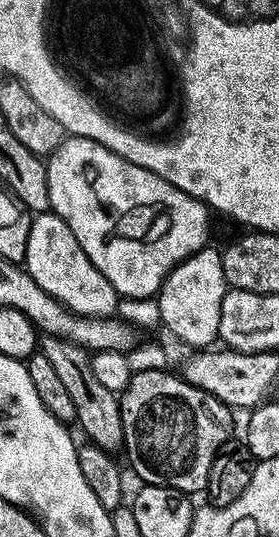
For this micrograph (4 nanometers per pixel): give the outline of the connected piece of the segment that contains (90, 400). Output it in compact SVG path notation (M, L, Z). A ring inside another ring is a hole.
M46 334L40 338L38 350L45 357L49 357L53 370L59 374L60 380L64 383L65 390L73 401L75 423L87 434L86 438L99 447L122 448L123 426L119 412L119 395L105 389L105 385L101 385L101 381L97 381L89 352L83 347L73 345L67 339L58 339L56 335Z

